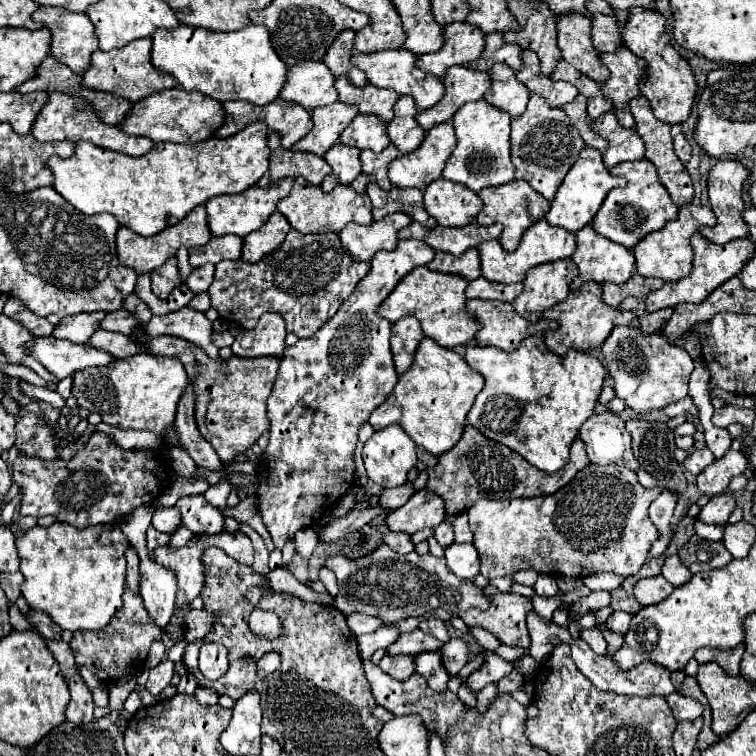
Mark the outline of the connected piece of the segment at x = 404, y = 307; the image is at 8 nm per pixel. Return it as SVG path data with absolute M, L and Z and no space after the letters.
M418 266L410 274L406 274L398 286L392 290L392 294L378 306L378 316L386 318L388 322L396 322L402 316L410 314L420 320L422 332L436 340L444 348L454 348L460 344L466 344L474 340L480 324L468 316L466 312L466 296L464 290L468 286L466 278L452 276L452 274L440 274L432 272L428 266Z

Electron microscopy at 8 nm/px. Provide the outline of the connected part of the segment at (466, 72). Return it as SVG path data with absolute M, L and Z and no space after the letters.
M450 66L450 70L446 70L442 82L444 82L446 92L440 98L440 102L428 110L418 112L418 116L416 116L418 124L424 130L430 130L432 126L436 126L440 122L448 122L462 104L482 100L484 94L490 90L490 74L476 72L466 66Z

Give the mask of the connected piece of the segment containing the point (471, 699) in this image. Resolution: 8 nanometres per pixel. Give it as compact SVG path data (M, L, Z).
M465 683L461 684L457 696L464 704L468 704L468 707L474 708L476 706L477 692L469 690Z

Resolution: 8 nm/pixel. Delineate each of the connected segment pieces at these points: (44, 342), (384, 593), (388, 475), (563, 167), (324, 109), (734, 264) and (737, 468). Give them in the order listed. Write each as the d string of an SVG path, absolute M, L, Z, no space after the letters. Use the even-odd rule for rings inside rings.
M54 336L34 338L34 342L30 342L30 354L58 378L72 376L74 372L90 366L108 366L116 360L106 350L98 350L88 344L58 340Z
M382 544L372 554L358 560L334 554L326 560L324 566L336 574L338 594L334 598L334 606L346 616L352 612L360 612L376 616L384 624L394 624L412 616L424 616L428 610L436 608L456 612L468 608L486 610L490 606L488 596L484 596L480 588L476 588L470 580L454 576L446 566L446 558L434 558L432 554L398 554Z
M386 426L376 430L362 450L368 478L382 488L406 484L406 474L416 466L416 444L402 426Z
M532 94L526 112L512 120L512 162L516 166L516 178L526 180L548 200L556 196L558 186L562 184L566 172L570 170L582 148L584 142L578 130L574 130L570 118L566 118L562 108L548 106L542 96Z
M334 102L330 106L318 106L312 110L312 130L300 138L292 150L294 152L312 152L316 156L324 156L330 146L336 144L344 128L354 120L358 114L358 108L344 104L344 102Z
M696 232L692 238L692 252L694 252L694 260L692 260L692 270L686 278L682 280L676 280L676 282L666 282L660 290L656 292L650 292L646 296L646 310L648 312L656 312L656 310L662 310L662 308L672 308L680 302L702 302L714 288L718 288L720 284L724 284L726 280L730 280L732 276L736 276L742 266L752 258L754 254L754 242L750 238L736 238L728 244L710 244L710 240L706 240L700 232Z
M730 450L726 456L718 458L714 464L710 464L702 474L698 474L698 490L706 496L716 496L724 492L730 484L730 480L738 474L742 474L748 468L748 460L744 452Z

